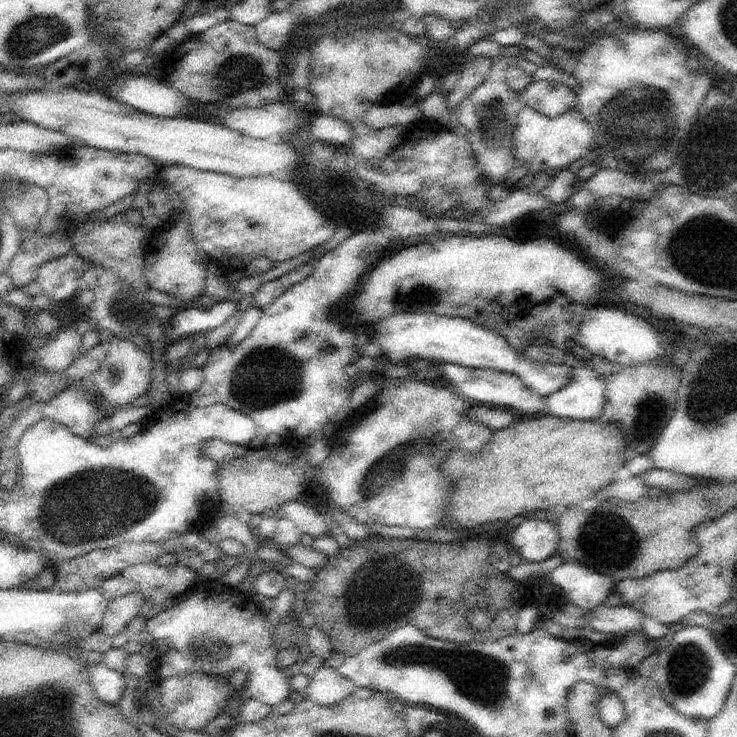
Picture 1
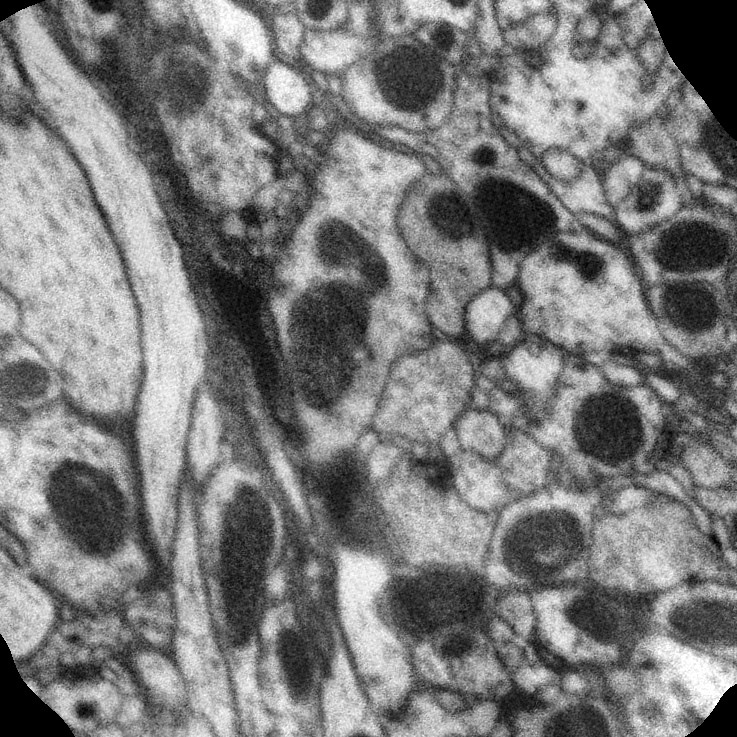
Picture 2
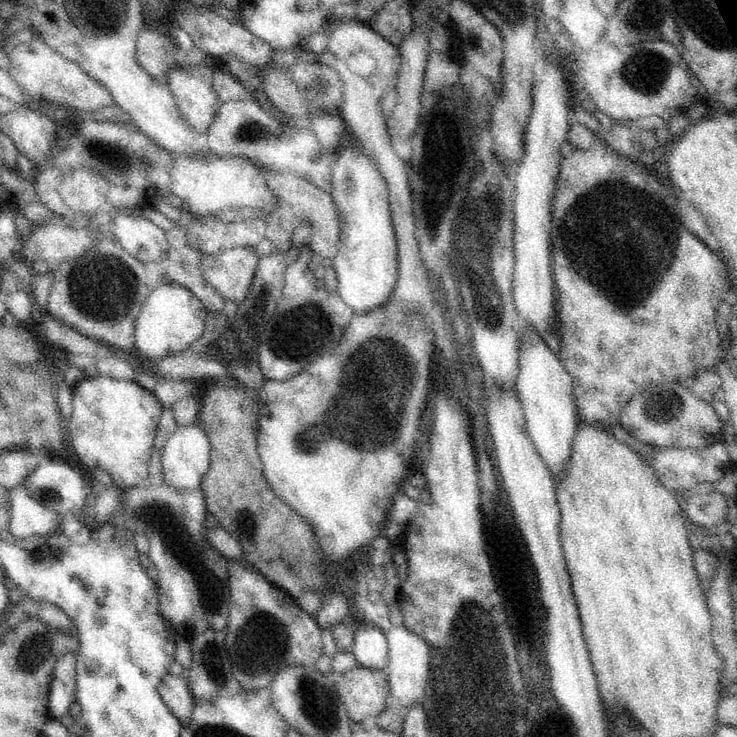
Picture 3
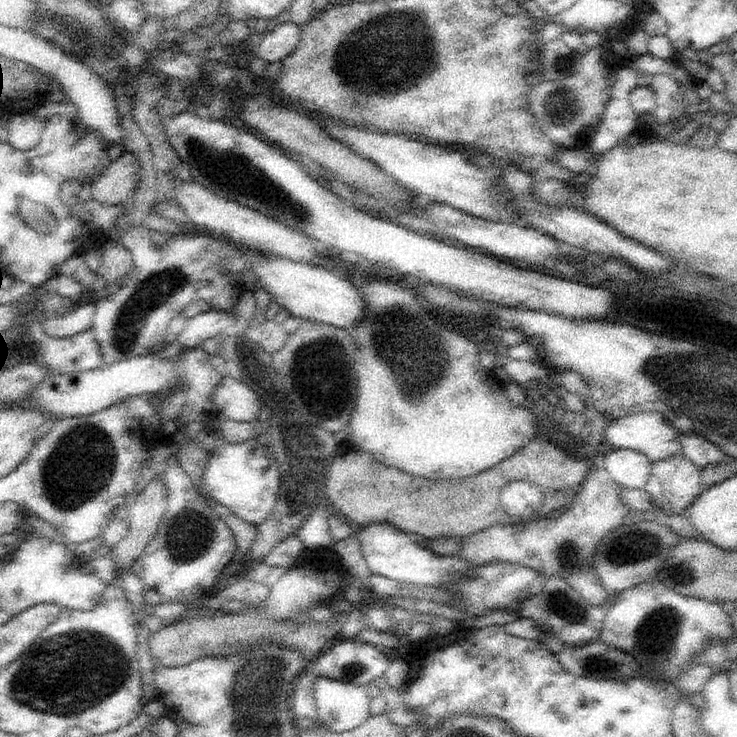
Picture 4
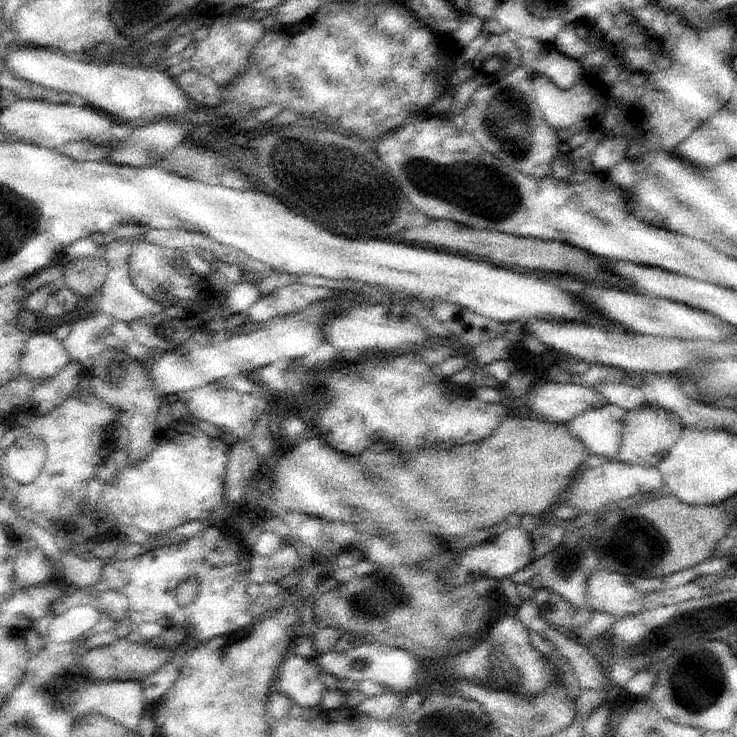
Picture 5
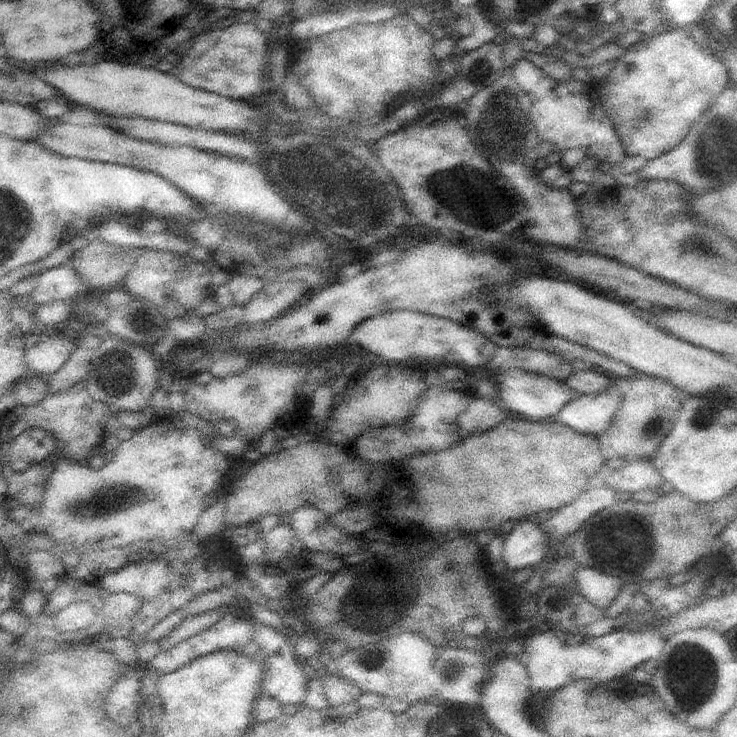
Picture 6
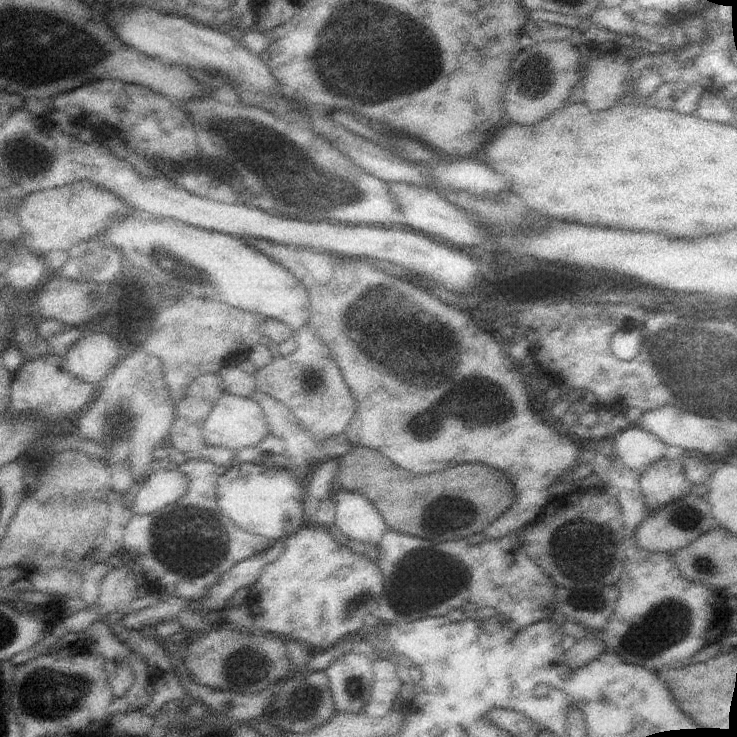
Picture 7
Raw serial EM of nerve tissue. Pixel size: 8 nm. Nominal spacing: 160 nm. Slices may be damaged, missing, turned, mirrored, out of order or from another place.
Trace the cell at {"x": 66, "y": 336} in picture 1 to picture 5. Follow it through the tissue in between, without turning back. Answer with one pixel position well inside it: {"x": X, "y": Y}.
{"x": 45, "y": 357}

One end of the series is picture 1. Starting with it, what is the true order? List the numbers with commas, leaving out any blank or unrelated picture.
1, 6, 5, 4, 3, 7, 2

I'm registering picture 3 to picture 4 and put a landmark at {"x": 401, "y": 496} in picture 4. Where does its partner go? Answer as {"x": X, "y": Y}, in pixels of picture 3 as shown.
{"x": 232, "y": 451}

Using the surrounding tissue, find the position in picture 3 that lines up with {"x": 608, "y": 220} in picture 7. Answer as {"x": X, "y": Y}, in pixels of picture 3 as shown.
{"x": 572, "y": 539}

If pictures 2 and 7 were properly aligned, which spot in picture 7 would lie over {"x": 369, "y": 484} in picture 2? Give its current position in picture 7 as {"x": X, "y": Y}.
{"x": 270, "y": 308}

